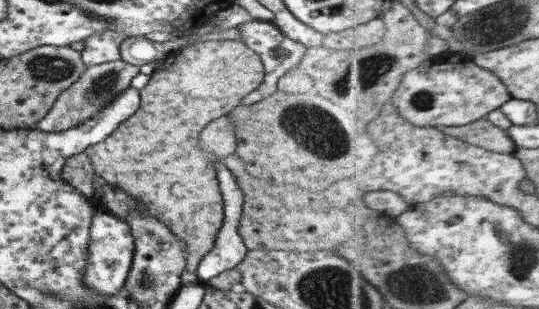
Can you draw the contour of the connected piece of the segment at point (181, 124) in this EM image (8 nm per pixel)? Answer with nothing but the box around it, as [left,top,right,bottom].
[84,40,264,283]

